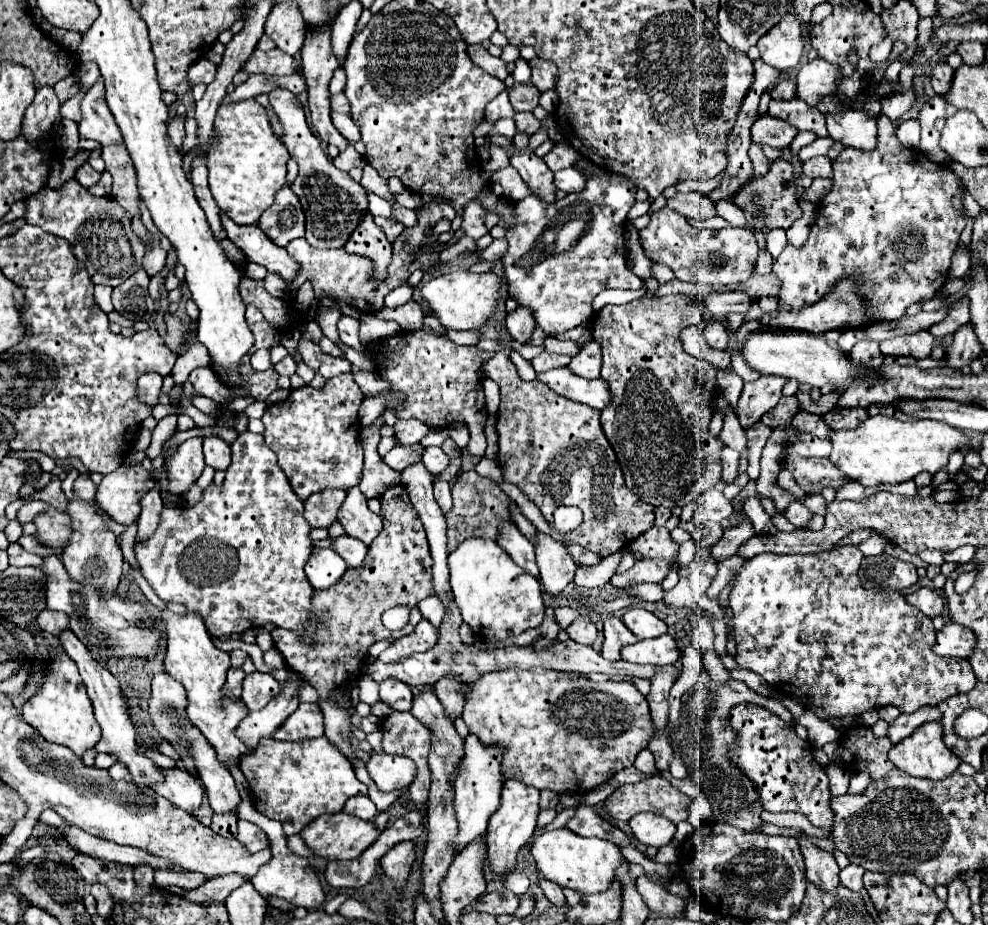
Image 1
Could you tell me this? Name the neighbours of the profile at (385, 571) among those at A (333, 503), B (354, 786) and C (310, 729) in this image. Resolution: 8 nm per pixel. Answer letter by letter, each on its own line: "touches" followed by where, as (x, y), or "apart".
A: apart
B: touches (339, 749)
C: touches (323, 717)

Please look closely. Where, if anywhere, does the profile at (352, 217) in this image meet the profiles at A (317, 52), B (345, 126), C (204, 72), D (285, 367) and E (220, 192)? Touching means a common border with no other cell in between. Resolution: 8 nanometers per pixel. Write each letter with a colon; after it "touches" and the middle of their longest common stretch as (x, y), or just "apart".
A: touches (311, 126)
B: apart
C: apart
D: apart
E: touches (285, 147)

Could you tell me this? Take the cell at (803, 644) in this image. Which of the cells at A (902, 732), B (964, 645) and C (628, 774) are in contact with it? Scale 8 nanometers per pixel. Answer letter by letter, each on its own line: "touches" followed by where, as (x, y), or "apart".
A: touches (918, 709)
B: touches (942, 655)
C: apart

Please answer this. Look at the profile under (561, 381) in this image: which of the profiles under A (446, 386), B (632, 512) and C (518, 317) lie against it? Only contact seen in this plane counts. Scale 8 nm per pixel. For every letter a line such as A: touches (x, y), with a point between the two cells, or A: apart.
A: apart
B: touches (567, 397)
C: apart

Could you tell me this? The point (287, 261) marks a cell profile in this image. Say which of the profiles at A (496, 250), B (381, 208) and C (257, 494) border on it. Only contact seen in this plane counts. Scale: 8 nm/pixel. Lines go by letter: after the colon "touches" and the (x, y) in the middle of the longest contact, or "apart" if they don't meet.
A: apart
B: apart
C: apart

